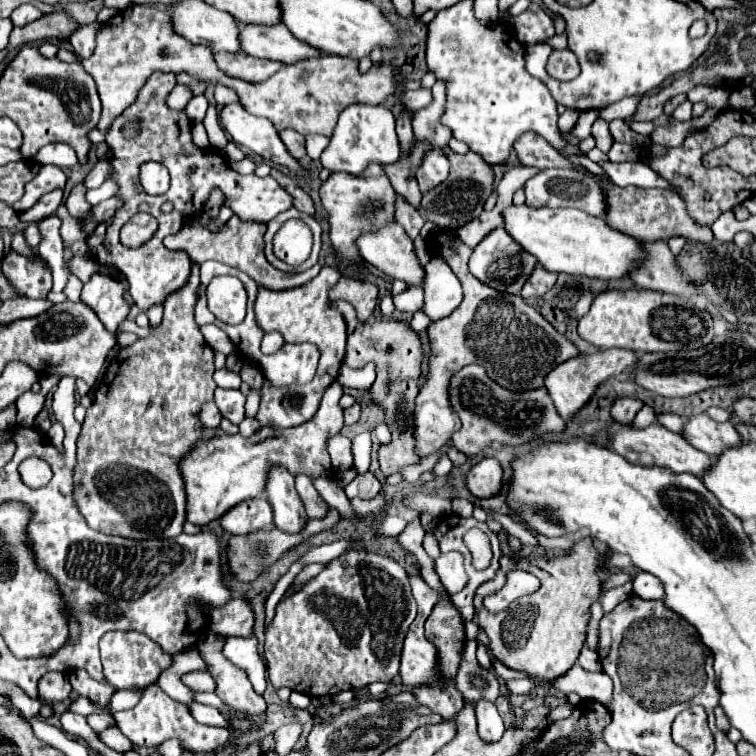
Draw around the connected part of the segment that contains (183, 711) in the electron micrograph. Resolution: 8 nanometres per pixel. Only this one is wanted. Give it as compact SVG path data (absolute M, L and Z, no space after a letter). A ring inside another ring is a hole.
M159 686L149 687L149 691L145 691L143 694L143 700L140 700L130 710L116 712L114 720L132 744L146 746L146 748L156 748L164 740L176 738L176 740L180 740L180 744L186 752L200 754L200 752L214 752L216 748L222 748L230 736L230 732L226 728L216 728L216 726L206 726L206 724L196 722L186 704L172 700L164 691L161 691Z

